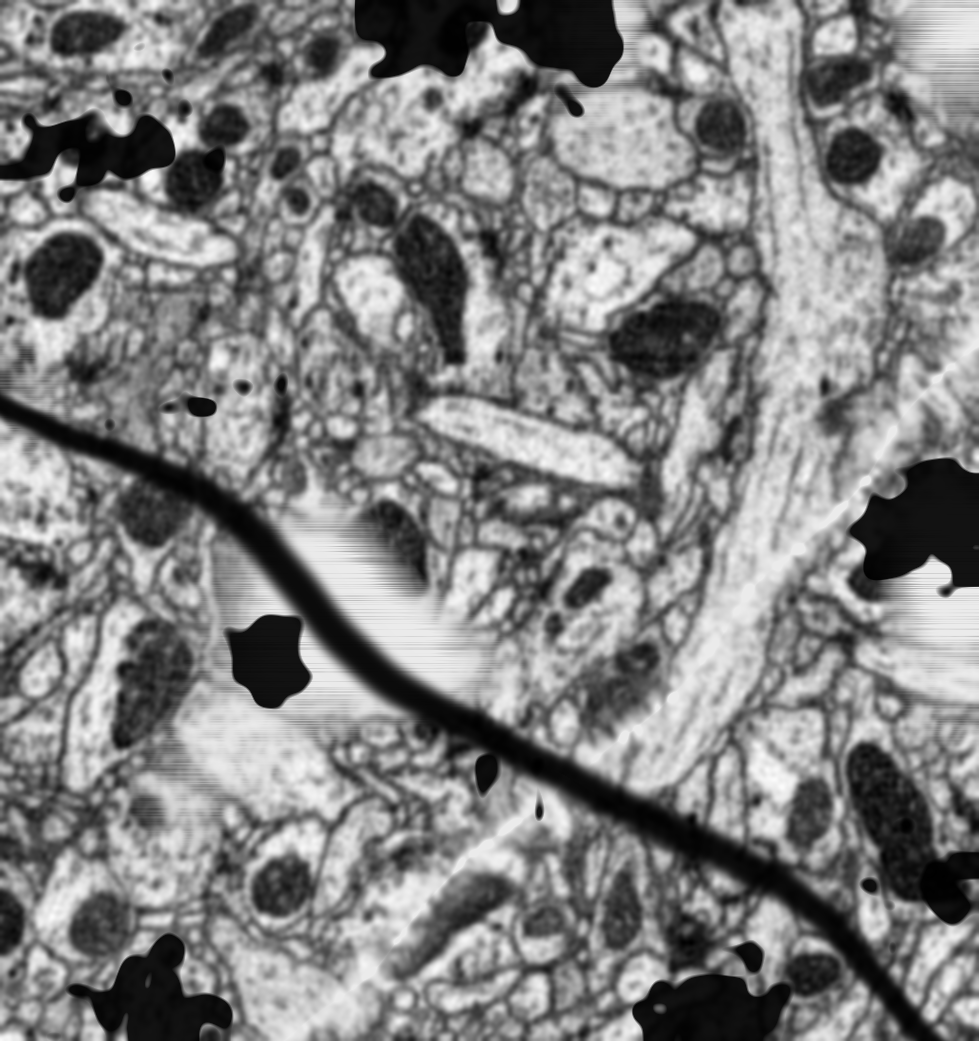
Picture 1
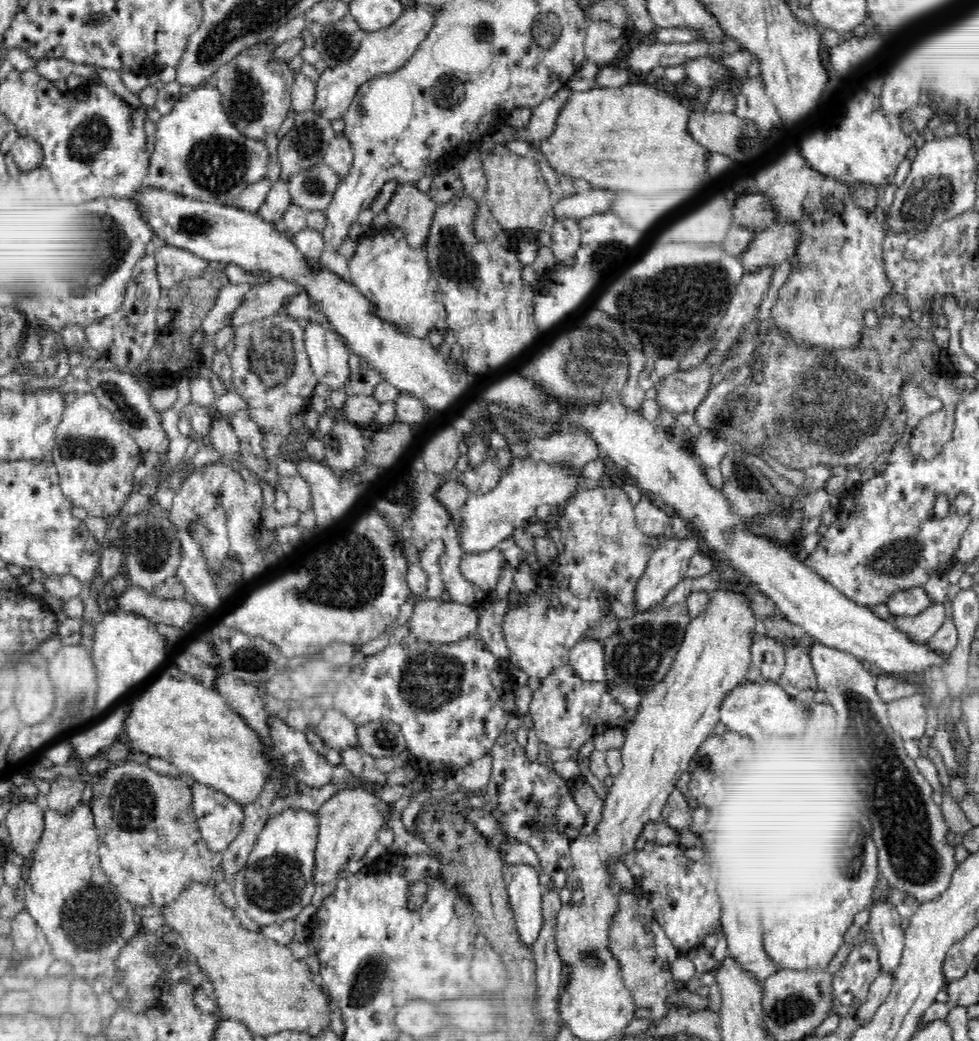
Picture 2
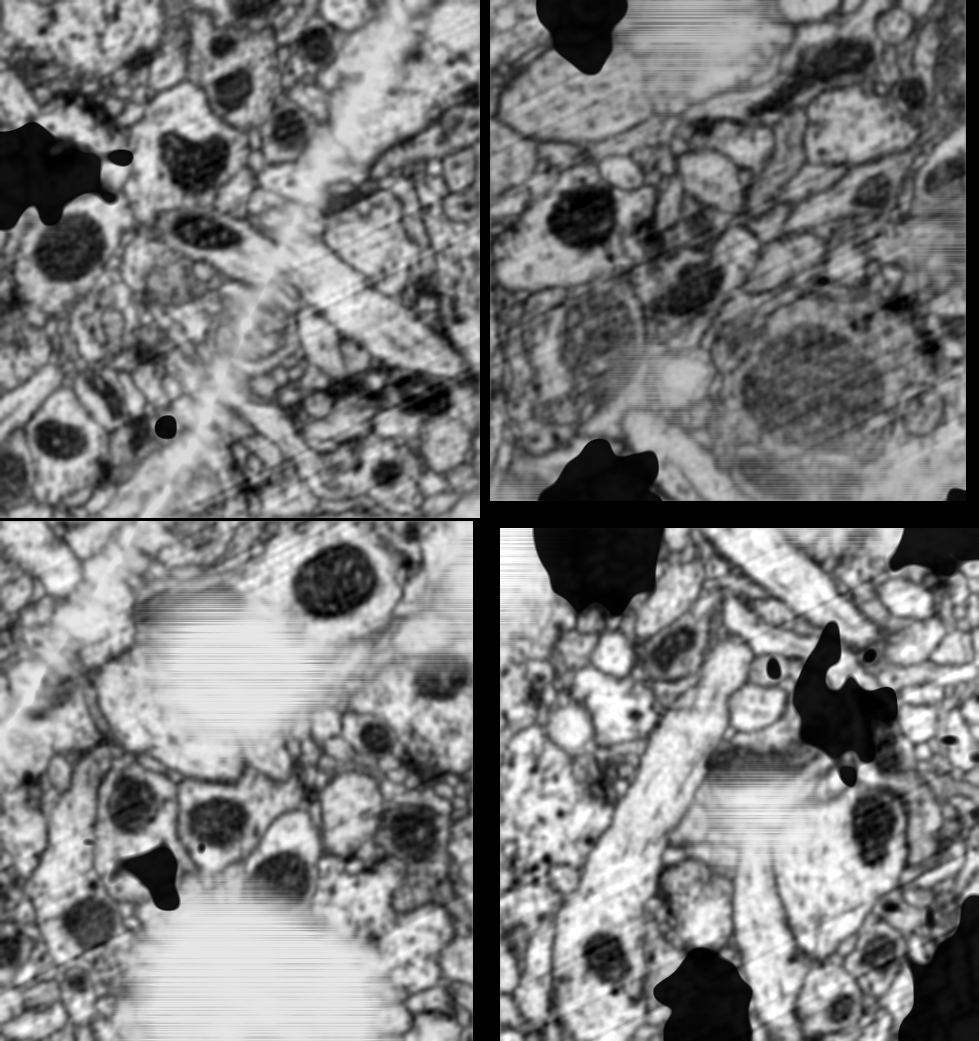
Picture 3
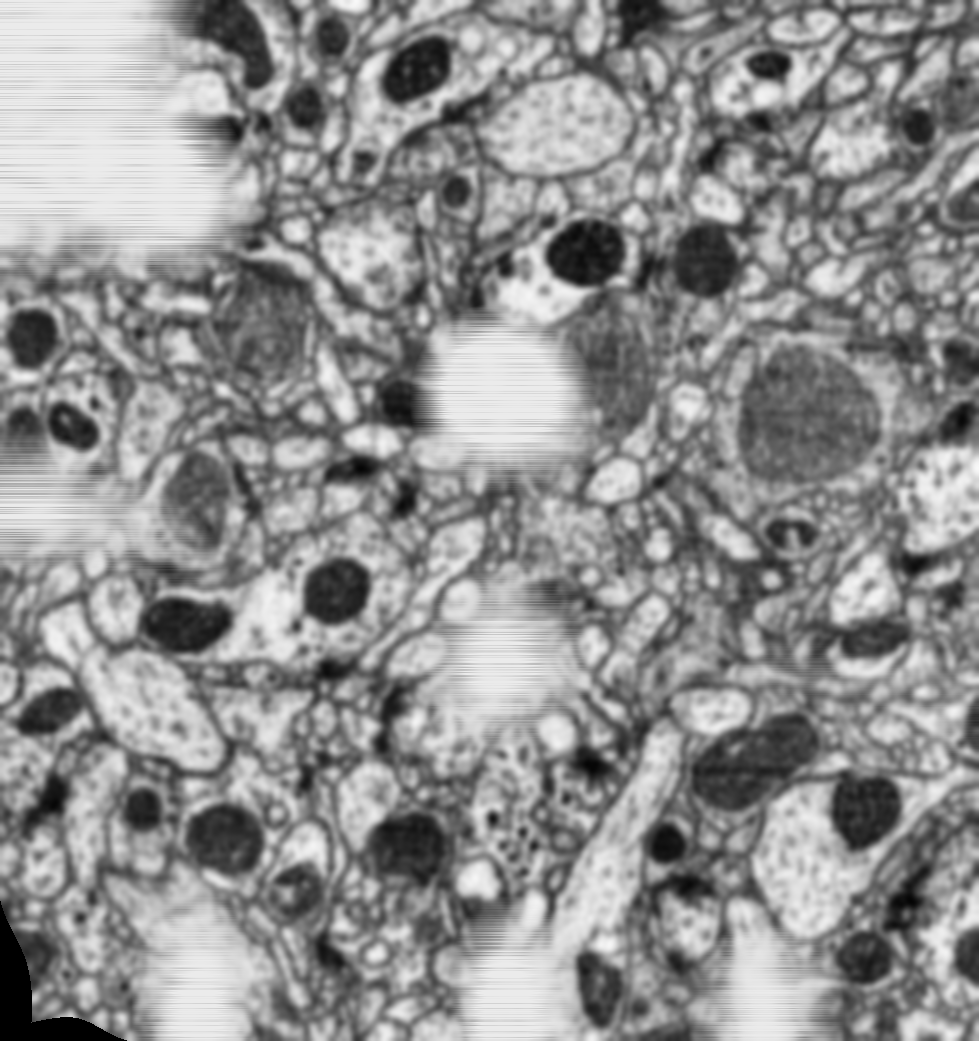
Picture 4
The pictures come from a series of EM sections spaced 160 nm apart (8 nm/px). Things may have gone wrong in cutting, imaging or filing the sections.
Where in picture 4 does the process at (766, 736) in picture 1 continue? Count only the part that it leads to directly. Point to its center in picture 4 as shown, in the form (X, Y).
(708, 712)

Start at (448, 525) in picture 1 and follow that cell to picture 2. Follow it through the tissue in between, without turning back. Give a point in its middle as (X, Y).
(441, 447)

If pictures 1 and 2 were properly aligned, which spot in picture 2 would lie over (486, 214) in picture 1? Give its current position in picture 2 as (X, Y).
(511, 210)

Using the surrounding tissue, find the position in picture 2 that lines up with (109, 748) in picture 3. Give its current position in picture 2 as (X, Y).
(108, 744)

